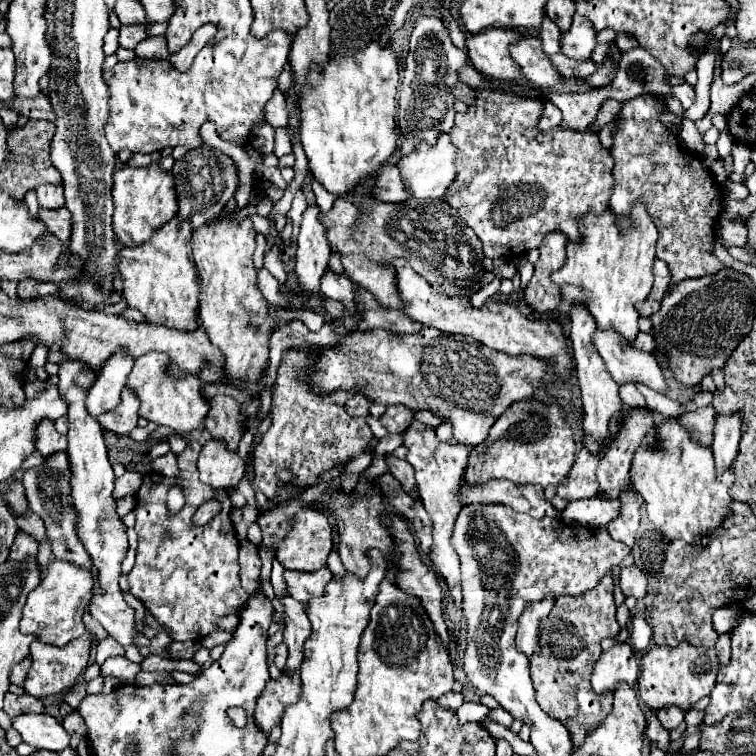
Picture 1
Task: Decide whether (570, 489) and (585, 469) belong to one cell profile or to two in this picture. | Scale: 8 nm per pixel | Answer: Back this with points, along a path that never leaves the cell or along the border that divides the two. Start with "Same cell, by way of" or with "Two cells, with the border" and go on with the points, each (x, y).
Same cell, by way of (579, 480)

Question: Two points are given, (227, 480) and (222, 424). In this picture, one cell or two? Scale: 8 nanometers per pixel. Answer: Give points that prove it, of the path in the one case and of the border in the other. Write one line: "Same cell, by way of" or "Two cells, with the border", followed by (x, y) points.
Two cells, with the border (213, 438), (223, 442), (228, 451), (236, 452)

